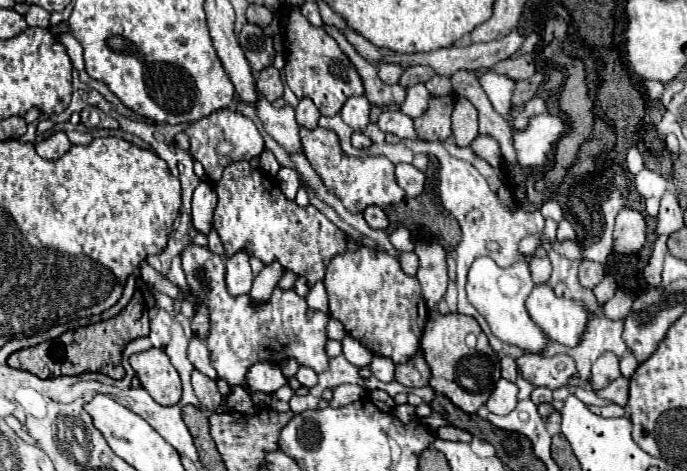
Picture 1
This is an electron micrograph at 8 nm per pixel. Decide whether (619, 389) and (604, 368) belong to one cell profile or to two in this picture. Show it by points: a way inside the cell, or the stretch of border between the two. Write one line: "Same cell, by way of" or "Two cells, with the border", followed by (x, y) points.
Two cells, with the border (596, 391), (599, 389), (603, 389), (603, 387), (607, 387), (607, 385), (609, 385), (611, 381), (615, 381), (617, 377), (622, 376)

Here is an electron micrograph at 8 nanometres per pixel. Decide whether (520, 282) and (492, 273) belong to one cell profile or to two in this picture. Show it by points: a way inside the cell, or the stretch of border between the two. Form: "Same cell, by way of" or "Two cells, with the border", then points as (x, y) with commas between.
Same cell, by way of (503, 273)

